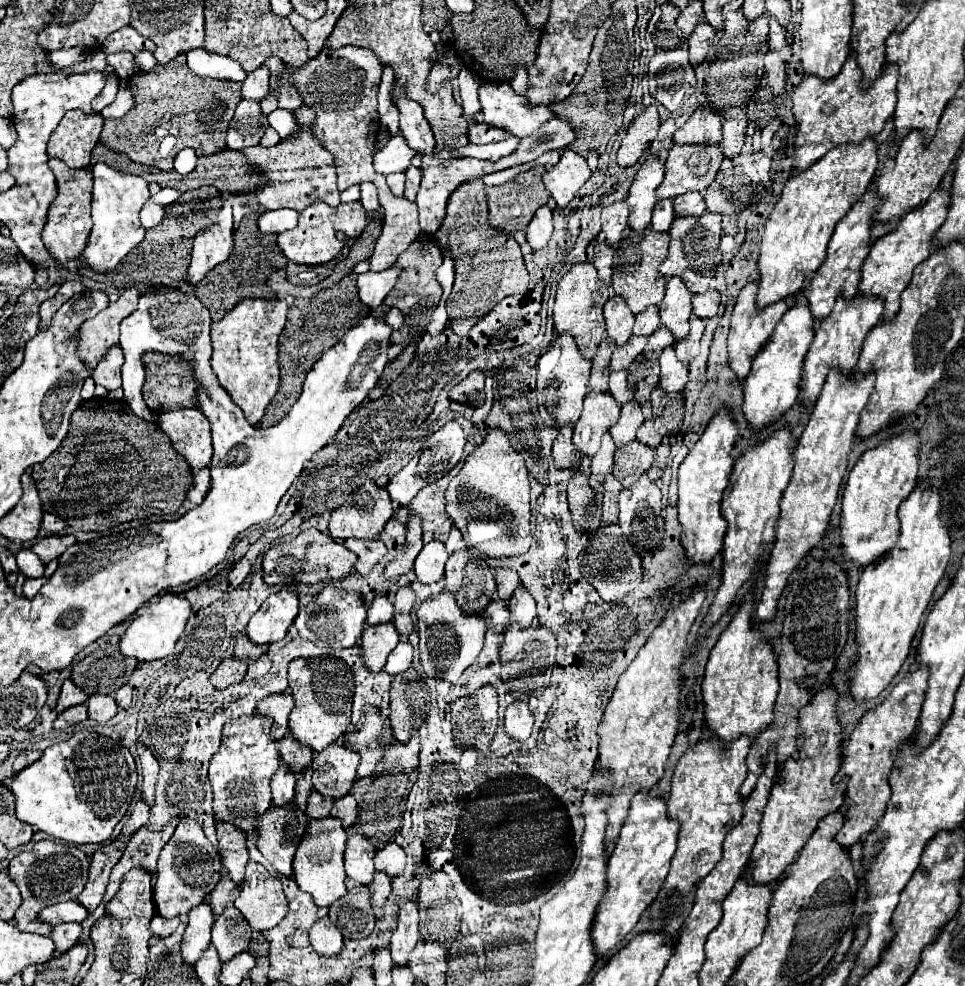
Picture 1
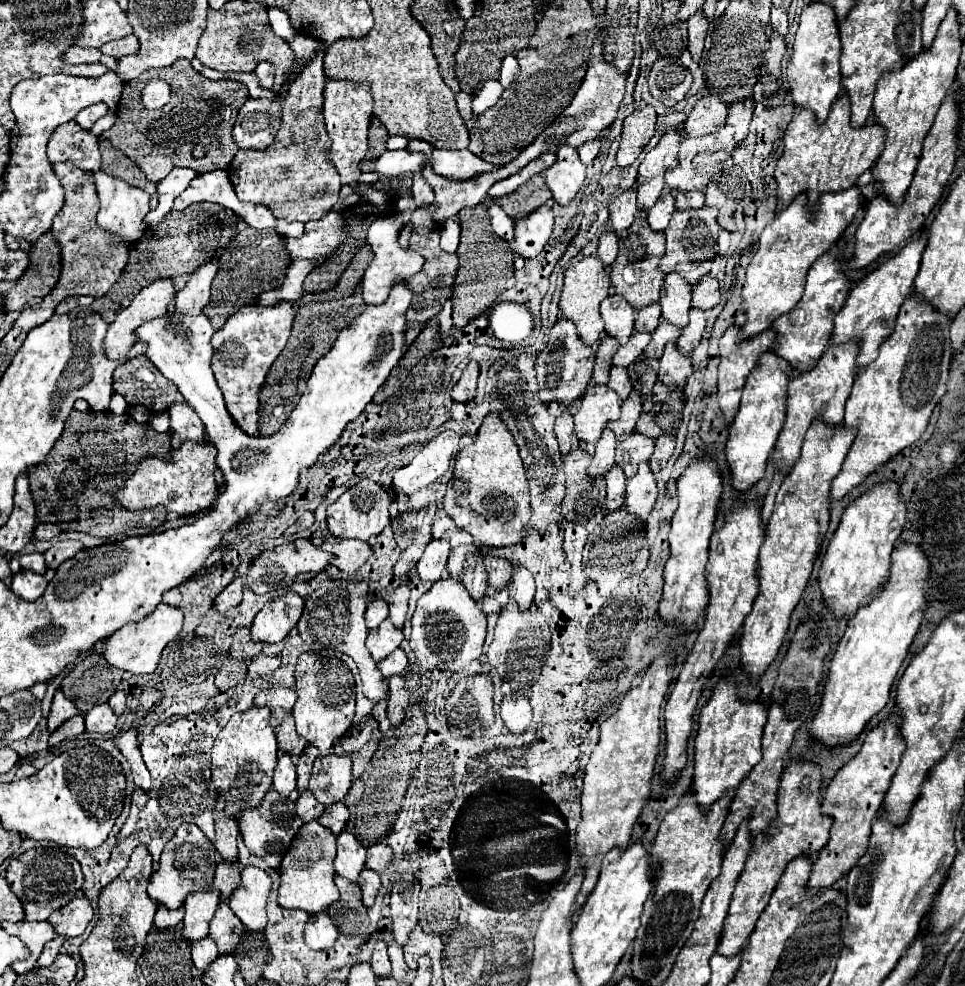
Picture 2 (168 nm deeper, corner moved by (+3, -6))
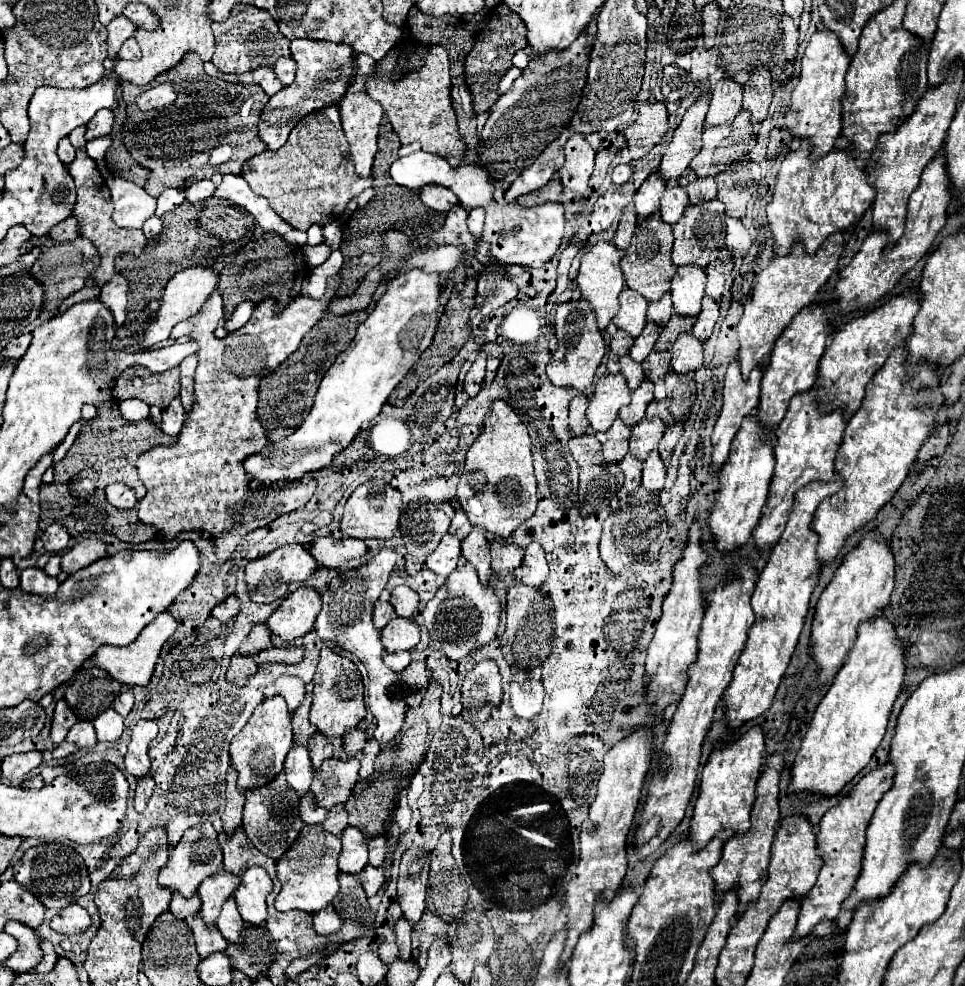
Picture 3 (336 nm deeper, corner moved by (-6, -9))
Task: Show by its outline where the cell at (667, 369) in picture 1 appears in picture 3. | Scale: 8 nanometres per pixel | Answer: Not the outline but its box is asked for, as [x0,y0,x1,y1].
[671,334,703,374]

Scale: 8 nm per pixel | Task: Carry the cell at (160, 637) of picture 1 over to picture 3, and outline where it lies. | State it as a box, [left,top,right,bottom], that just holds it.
[95,612,177,686]

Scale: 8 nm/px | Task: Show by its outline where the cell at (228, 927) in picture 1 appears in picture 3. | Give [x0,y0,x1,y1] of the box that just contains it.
[217,898,243,944]

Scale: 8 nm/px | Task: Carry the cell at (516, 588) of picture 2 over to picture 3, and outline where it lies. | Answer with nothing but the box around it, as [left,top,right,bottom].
[519,544,549,588]

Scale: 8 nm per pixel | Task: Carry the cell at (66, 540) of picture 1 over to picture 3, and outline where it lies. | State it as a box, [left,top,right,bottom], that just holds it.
[61,540,107,574]

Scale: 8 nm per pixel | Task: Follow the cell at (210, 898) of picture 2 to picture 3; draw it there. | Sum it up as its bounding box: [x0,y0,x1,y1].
[199,872,241,926]

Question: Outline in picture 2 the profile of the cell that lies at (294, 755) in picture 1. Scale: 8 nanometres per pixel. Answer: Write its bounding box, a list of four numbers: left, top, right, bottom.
[276,713,306,759]

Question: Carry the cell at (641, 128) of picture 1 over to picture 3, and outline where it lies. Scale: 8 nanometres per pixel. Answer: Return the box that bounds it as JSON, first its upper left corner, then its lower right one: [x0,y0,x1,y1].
[625,102,667,158]

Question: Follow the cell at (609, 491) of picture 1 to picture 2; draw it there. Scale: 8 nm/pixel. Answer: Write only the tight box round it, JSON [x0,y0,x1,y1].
[606,465,626,509]

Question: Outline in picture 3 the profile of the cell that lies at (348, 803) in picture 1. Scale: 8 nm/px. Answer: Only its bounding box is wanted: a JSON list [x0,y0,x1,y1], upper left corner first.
[323,806,349,836]

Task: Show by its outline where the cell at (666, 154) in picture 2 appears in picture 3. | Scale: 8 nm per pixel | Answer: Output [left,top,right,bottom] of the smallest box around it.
[659,94,709,182]

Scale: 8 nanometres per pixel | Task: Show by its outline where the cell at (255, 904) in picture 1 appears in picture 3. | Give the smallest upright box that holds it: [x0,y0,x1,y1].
[235,866,273,924]

